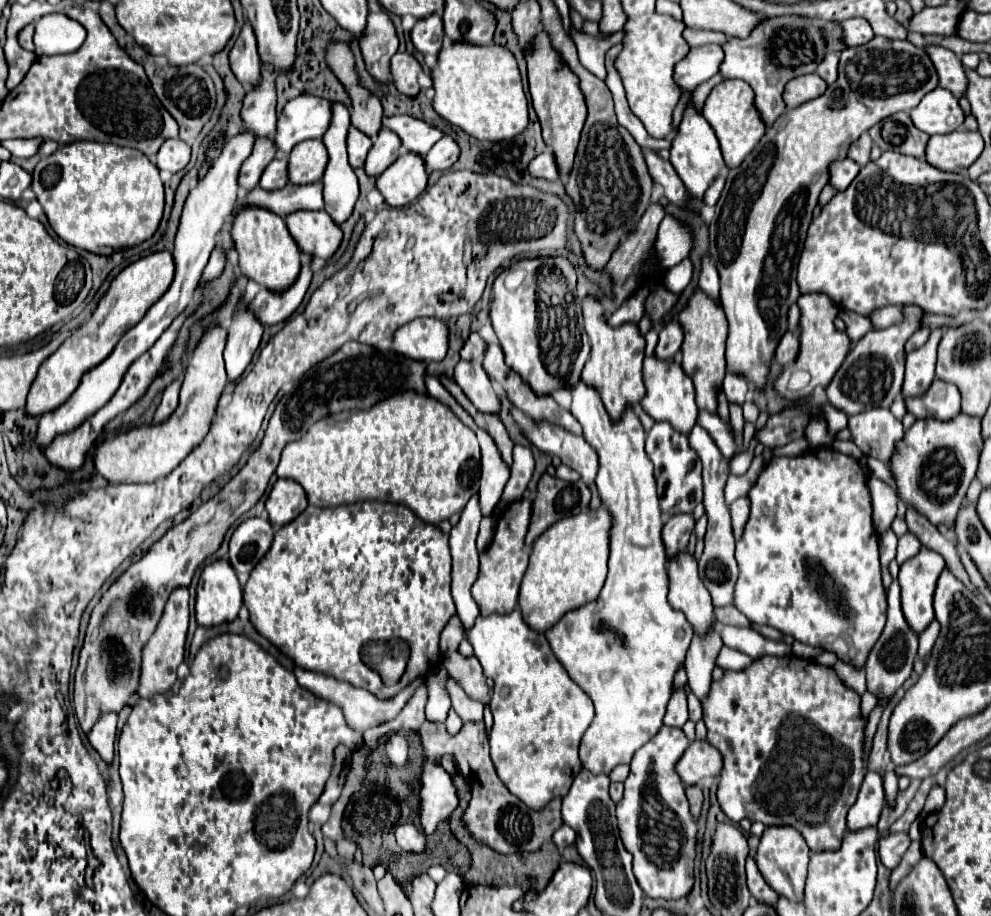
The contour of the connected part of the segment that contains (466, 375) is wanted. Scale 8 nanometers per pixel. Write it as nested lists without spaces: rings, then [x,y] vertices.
[[[460,360],[454,368],[454,380],[480,412],[498,412],[500,400],[490,384],[480,360]]]

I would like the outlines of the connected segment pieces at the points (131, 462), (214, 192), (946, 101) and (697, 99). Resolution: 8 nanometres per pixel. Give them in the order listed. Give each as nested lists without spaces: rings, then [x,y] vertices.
[[[208,324],[204,328],[204,336],[198,340],[190,364],[186,368],[186,378],[179,395],[179,405],[174,413],[164,422],[155,425],[144,425],[117,432],[112,438],[102,440],[94,448],[94,466],[100,476],[104,476],[110,484],[114,482],[154,482],[162,476],[168,476],[180,460],[196,444],[204,440],[208,428],[212,424],[218,398],[228,382],[224,370],[224,346],[226,346],[226,330],[220,324]]]
[[[242,130],[236,136],[232,136],[226,146],[224,152],[216,158],[216,164],[212,164],[212,168],[208,170],[208,176],[204,176],[204,180],[200,180],[196,184],[196,188],[190,190],[190,196],[186,200],[184,212],[182,212],[182,220],[180,220],[180,228],[176,234],[176,244],[174,244],[174,280],[170,284],[170,288],[166,290],[166,294],[154,302],[146,316],[132,326],[116,344],[116,348],[112,350],[112,354],[98,364],[96,368],[92,368],[90,372],[86,372],[82,376],[80,386],[74,390],[74,394],[56,410],[40,416],[40,424],[38,424],[38,436],[36,442],[46,448],[48,440],[52,440],[52,436],[58,436],[60,432],[70,432],[70,428],[76,428],[80,422],[84,422],[88,416],[92,416],[96,410],[100,410],[118,390],[126,370],[130,368],[130,364],[140,358],[146,350],[152,348],[152,344],[170,328],[170,324],[174,322],[176,316],[180,316],[186,306],[190,304],[190,300],[196,294],[196,288],[200,284],[202,272],[208,264],[210,252],[214,250],[214,238],[220,232],[224,218],[228,214],[232,214],[236,200],[238,200],[238,172],[242,162],[252,154],[256,136],[250,130]]]
[[[934,88],[924,96],[924,100],[910,112],[912,122],[918,130],[926,132],[928,136],[934,134],[948,134],[964,124],[964,112],[952,92],[944,88]]]
[[[708,80],[708,82],[702,82],[702,84],[694,90],[694,94],[692,94],[692,106],[698,108],[698,110],[702,110],[702,106],[704,106],[704,102],[706,102],[706,98],[708,98],[708,94],[710,94],[712,88],[714,88],[714,86],[710,84],[710,80]]]

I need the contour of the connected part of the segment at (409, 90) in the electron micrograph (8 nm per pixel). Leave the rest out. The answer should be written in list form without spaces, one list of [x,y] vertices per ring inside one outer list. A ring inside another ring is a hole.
[[[398,52],[392,56],[390,60],[390,74],[392,74],[392,82],[394,86],[406,94],[406,96],[416,96],[420,92],[418,86],[418,72],[420,72],[420,64],[416,62],[414,56],[406,54],[406,52]]]

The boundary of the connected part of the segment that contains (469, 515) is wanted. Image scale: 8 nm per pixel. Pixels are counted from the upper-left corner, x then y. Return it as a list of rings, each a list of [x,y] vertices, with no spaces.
[[[474,494],[468,504],[464,506],[464,512],[460,516],[460,522],[456,526],[452,526],[450,530],[450,552],[452,552],[452,598],[456,602],[456,610],[458,610],[458,618],[462,620],[464,628],[470,628],[476,620],[476,616],[480,614],[476,600],[470,594],[472,584],[478,578],[478,550],[476,550],[476,536],[478,536],[478,524],[480,524],[482,512],[480,512],[480,500],[478,494]]]

